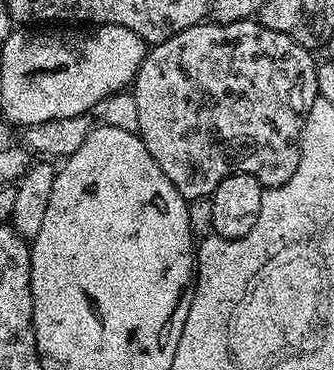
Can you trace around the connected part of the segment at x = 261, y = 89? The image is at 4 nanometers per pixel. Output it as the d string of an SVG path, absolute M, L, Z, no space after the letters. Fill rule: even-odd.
M215 20L205 21L199 26L191 26L174 36L170 36L165 42L155 43L145 53L142 64L138 68L135 78L132 79L130 93L134 96L134 105L138 108L138 128L135 133L146 144L150 156L166 172L166 180L178 188L178 192L185 198L207 198L215 192L218 184L226 180L226 176L235 174L249 174L254 176L260 185L267 188L270 186L281 186L294 176L300 159L300 133L304 127L304 116L310 112L314 100L318 96L318 76L316 67L318 65L313 51L307 50L302 44L298 44L290 36L282 32L274 32L274 28L266 28L259 20L245 20L242 22L218 22Z

